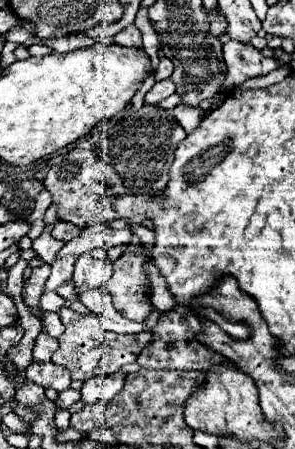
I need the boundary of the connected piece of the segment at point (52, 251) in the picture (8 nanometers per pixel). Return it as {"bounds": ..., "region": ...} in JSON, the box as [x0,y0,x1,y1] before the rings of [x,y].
{"bounds":[32,225,64,265],"region":[[[46,225],[44,233],[42,233],[42,235],[34,241],[34,245],[32,245],[32,249],[38,253],[38,257],[44,257],[44,261],[46,261],[48,265],[54,263],[56,253],[58,253],[60,247],[64,245],[64,243],[60,243],[60,241],[56,241],[54,237],[50,237],[50,231],[52,231],[52,225]]]}

